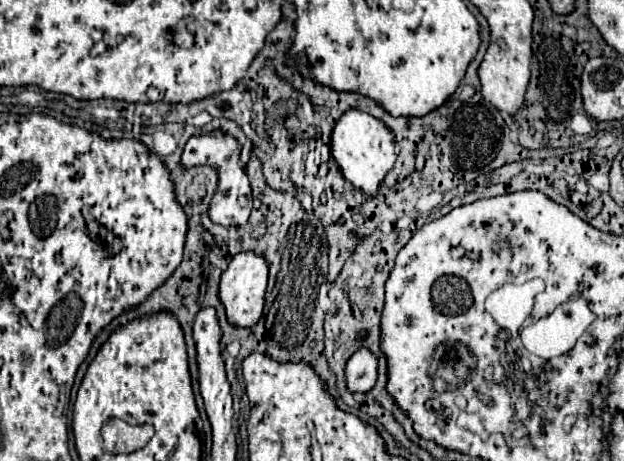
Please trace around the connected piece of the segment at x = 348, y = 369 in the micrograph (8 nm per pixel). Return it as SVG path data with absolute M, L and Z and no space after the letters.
M359 349L345 365L345 385L351 393L367 393L377 381L377 359L371 351Z

